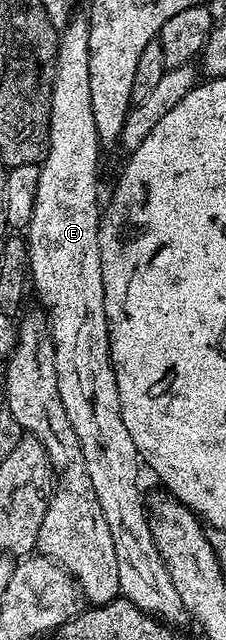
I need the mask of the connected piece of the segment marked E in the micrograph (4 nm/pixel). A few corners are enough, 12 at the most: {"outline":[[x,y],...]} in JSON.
{"outline":[[88,19],[58,34],[26,227],[120,594],[186,618],[108,343]]}

